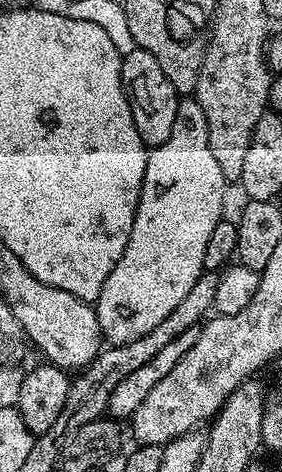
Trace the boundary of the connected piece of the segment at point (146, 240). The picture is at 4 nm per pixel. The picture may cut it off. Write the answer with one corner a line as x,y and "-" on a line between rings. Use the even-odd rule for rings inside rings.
179,104
178,120
172,122
172,134
168,134
168,142
164,142
158,148
149,149
142,193
138,199
138,213
136,222
132,222
132,234
128,238
128,246
124,246
124,254
120,258
120,262
116,262
116,270
112,270
112,274
108,274
108,282
104,282
104,290
100,290
96,301
102,335
110,344
132,342
136,338
144,338
144,334
148,334
148,330
156,330
156,326
160,326
160,322
164,322
164,318
168,318
168,314
172,314
172,310
176,310
176,305
182,301
184,294
188,294
188,290
192,290
192,286
196,286
198,279
204,275
204,249
208,247
208,238
212,235
213,228
224,219
222,203
226,200
226,188
228,188
228,181
224,178
224,174
220,174
220,166
212,155
212,146
208,146
208,122
204,118
204,110
200,110
198,104
196,106

